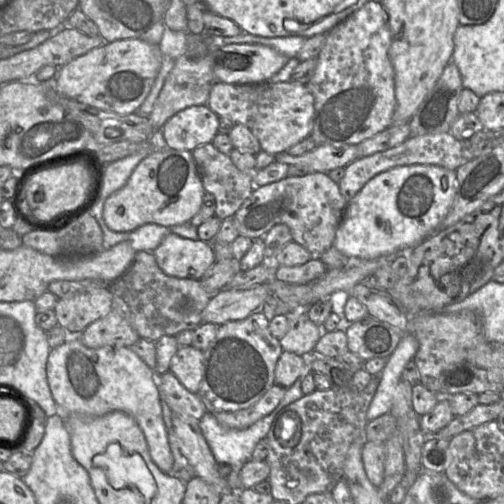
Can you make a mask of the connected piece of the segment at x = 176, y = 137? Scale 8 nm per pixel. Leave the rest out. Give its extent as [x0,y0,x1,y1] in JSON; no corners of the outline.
[162,105,219,151]

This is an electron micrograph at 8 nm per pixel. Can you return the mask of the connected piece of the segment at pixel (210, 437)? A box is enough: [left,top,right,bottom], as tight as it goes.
[199,380,304,491]

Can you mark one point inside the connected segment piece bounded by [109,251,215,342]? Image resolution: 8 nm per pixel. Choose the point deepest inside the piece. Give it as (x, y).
(155, 304)

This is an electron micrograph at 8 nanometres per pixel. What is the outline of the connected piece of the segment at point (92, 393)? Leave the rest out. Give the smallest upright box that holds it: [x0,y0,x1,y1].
[47,335,174,473]

